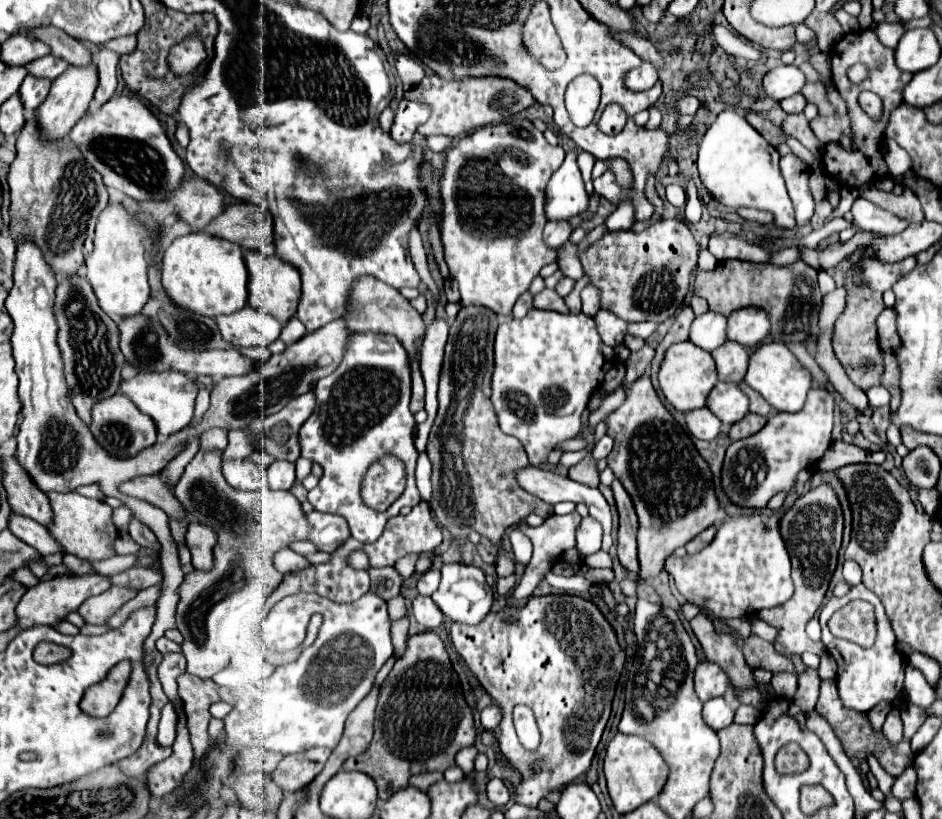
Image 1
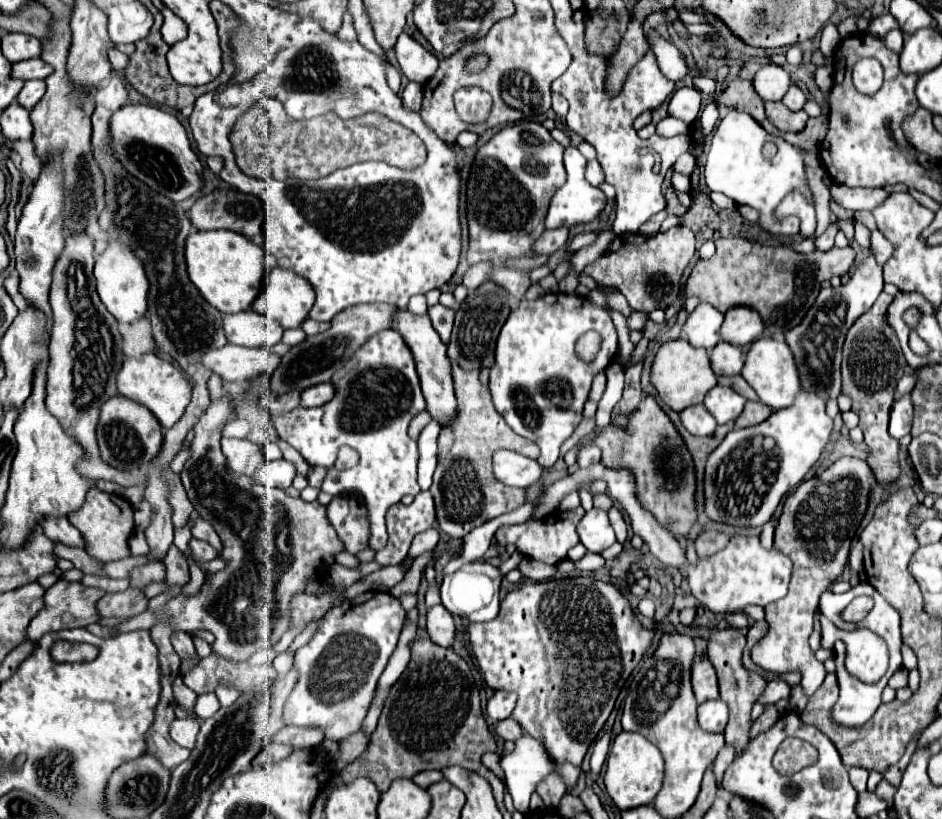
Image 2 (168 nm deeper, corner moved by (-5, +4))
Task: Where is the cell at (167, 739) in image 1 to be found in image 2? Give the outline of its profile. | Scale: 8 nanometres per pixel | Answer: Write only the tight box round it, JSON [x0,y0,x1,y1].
[170,718,200,748]

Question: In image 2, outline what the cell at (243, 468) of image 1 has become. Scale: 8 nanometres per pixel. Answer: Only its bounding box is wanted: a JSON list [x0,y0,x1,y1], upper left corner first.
[222,438,266,476]

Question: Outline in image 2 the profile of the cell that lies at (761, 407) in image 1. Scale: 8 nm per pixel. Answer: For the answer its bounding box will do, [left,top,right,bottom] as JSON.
[718,376,758,400]

